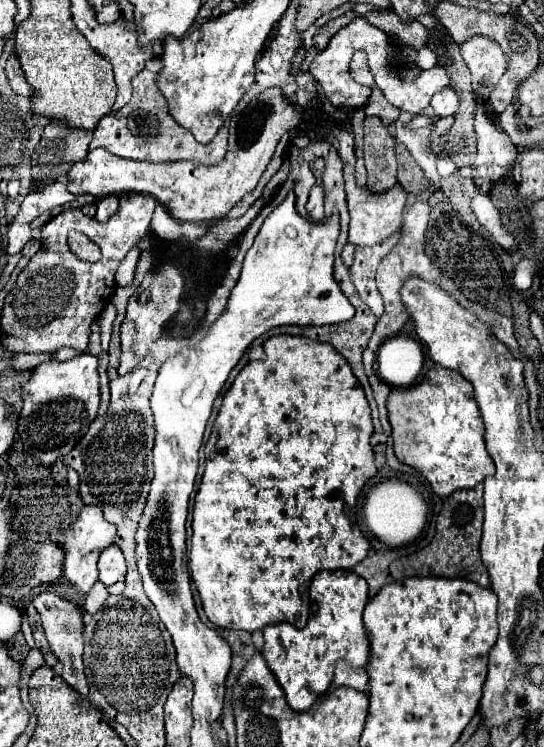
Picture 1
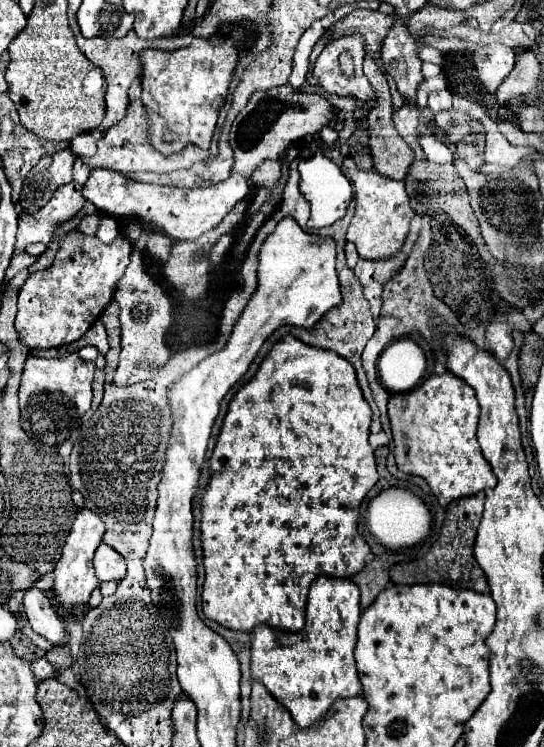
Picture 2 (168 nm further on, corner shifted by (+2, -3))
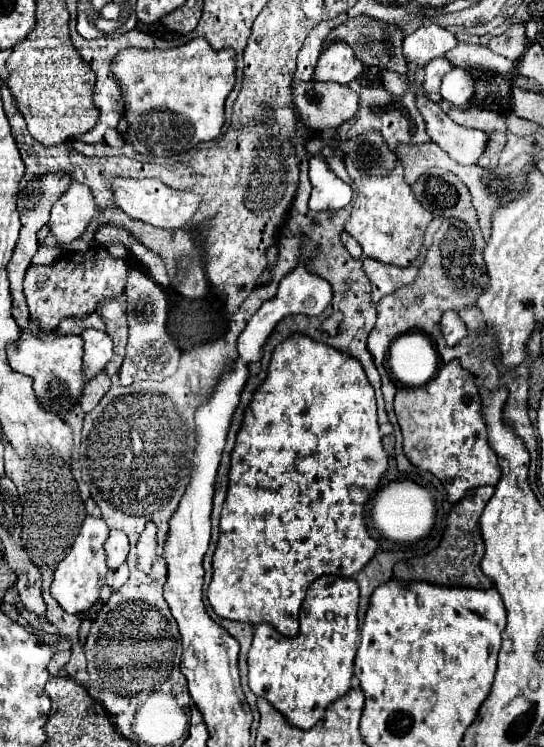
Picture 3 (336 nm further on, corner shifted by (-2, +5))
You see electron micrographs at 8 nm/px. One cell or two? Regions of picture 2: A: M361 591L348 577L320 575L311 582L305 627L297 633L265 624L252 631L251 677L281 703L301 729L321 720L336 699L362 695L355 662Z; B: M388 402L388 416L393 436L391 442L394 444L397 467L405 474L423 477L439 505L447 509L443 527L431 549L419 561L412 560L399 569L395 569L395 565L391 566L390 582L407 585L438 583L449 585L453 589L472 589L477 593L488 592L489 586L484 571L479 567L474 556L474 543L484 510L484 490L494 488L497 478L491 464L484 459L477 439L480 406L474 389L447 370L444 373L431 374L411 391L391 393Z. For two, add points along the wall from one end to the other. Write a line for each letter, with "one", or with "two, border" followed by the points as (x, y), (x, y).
A: one
B: two, border (483, 492), (479, 491), (453, 499), (446, 507)

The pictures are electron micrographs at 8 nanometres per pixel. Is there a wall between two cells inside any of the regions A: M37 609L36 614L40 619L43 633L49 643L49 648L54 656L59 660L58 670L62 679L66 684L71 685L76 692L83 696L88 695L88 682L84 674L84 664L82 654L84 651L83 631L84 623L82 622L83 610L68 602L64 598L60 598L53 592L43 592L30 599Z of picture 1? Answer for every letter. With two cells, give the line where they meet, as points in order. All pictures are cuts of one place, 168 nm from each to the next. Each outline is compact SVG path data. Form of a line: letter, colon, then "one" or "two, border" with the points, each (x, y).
A: one

